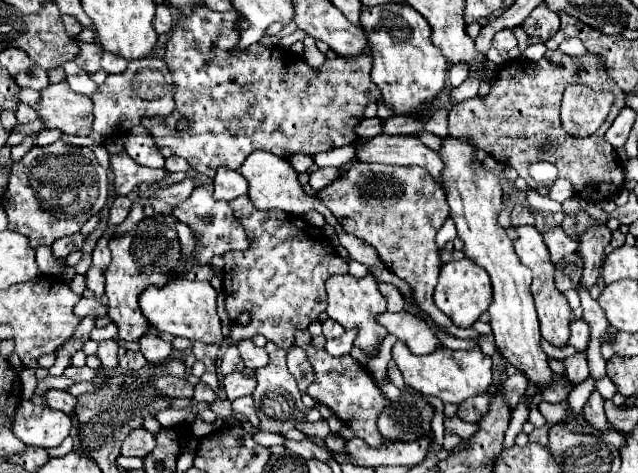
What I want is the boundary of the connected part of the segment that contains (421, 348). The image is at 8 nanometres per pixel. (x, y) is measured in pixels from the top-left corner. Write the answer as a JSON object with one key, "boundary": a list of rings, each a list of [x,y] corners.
{"boundary":[[[385,312],[379,316],[379,324],[385,326],[389,334],[395,334],[403,344],[407,344],[407,348],[415,354],[431,354],[433,350],[443,346],[423,318],[411,316],[407,312]]]}

